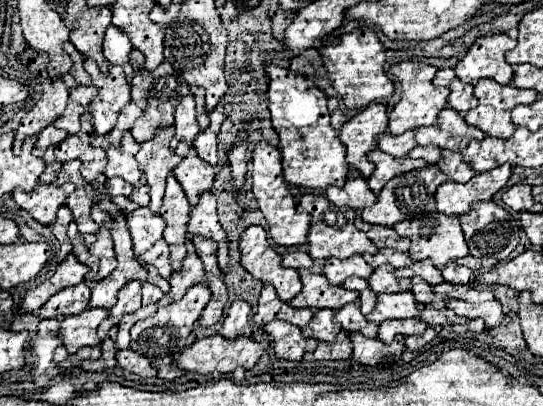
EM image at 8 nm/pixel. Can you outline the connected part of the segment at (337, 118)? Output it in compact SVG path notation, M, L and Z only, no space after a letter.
M328 98L328 104L330 104L330 114L332 114L332 128L334 130L340 130L342 124L346 122L346 116L340 112L336 98Z

